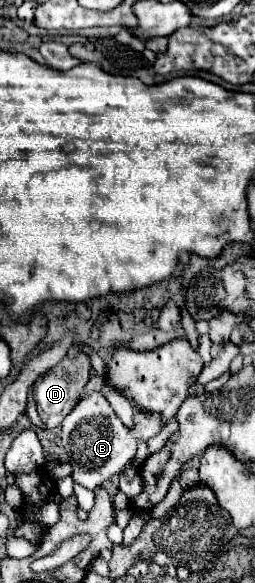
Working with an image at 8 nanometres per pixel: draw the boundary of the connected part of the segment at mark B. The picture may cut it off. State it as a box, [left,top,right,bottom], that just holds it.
[60,392,164,490]

